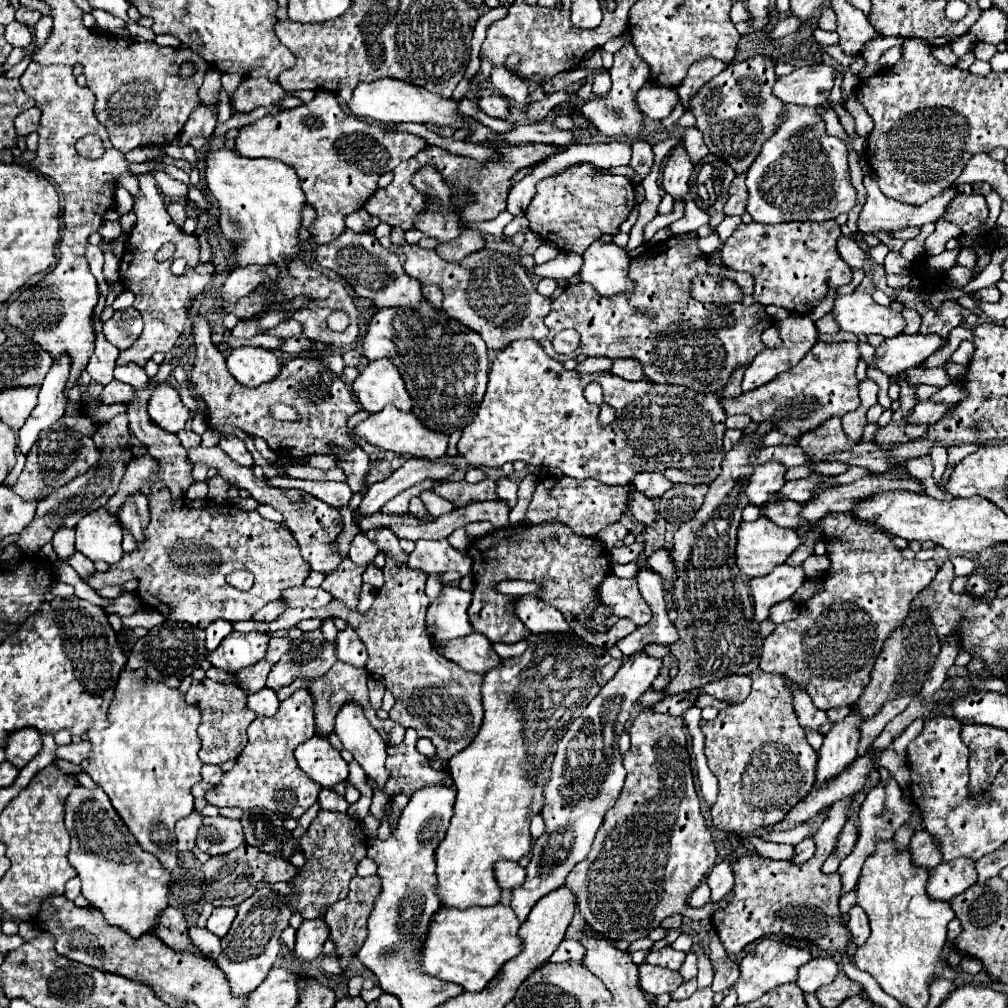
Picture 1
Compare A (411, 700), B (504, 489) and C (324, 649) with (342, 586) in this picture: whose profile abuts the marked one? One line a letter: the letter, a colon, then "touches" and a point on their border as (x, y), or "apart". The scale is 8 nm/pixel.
A: touches (344, 603)
B: apart
C: apart

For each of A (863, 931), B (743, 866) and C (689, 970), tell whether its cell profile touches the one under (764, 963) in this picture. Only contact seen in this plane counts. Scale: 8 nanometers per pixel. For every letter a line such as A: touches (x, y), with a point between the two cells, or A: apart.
A: apart
B: touches (764, 937)
C: apart

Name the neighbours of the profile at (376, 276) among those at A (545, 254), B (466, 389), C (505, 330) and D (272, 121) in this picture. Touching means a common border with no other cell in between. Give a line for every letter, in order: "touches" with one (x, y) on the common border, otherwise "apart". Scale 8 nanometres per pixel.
A: apart
B: touches (403, 307)
C: touches (410, 276)
D: touches (332, 240)

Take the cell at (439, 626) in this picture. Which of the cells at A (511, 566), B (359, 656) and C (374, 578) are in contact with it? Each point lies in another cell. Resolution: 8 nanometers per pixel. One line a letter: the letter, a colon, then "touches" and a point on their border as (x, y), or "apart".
A: touches (468, 614)
B: apart
C: apart

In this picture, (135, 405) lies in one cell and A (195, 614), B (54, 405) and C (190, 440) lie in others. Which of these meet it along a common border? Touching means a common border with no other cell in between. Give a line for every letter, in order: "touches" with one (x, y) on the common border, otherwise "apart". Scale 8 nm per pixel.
A: touches (168, 491)
B: apart
C: touches (180, 442)

